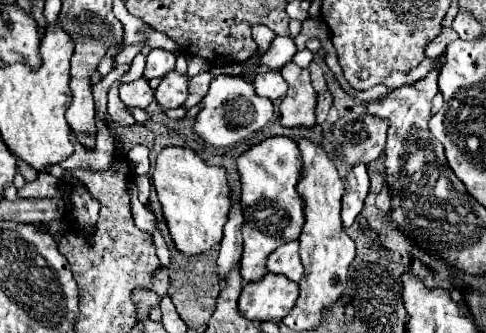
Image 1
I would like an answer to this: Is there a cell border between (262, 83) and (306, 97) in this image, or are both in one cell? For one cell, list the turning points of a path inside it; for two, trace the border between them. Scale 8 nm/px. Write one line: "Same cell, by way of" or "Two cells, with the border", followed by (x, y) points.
Two cells, with the border (278, 103), (281, 101), (281, 99), (284, 99), (286, 97), (288, 91), (288, 83), (286, 82), (286, 80), (284, 80), (281, 71)

